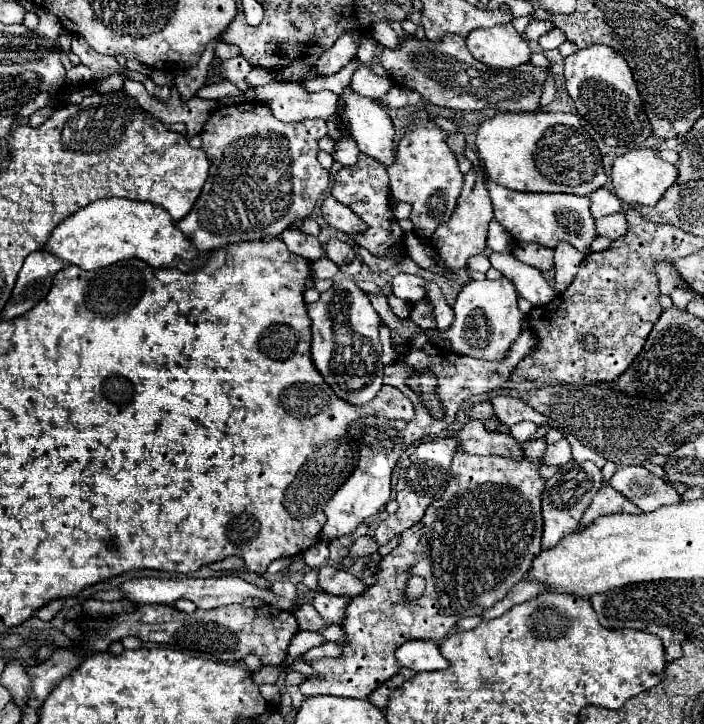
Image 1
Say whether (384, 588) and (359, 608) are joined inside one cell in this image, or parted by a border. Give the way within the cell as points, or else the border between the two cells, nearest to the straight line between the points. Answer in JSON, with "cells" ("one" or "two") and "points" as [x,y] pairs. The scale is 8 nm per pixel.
{"cells":"one","points":[[374,603]]}

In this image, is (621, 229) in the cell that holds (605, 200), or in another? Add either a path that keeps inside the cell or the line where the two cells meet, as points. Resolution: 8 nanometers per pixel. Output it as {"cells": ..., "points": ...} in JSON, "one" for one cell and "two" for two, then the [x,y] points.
{"cells":"two","points":[[595,219],[603,219],[603,217],[611,216],[612,214],[617,214],[618,212],[623,212]]}

